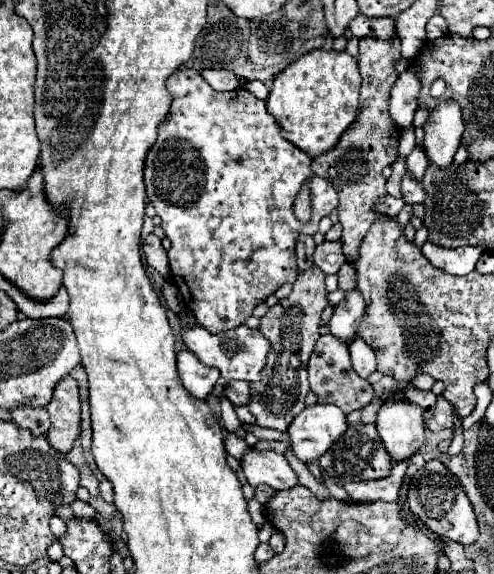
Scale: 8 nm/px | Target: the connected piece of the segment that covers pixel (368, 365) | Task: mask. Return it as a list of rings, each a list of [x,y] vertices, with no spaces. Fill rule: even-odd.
[[[362,338],[350,342],[350,358],[352,368],[356,370],[356,374],[360,374],[360,378],[368,378],[376,370],[376,356]]]

